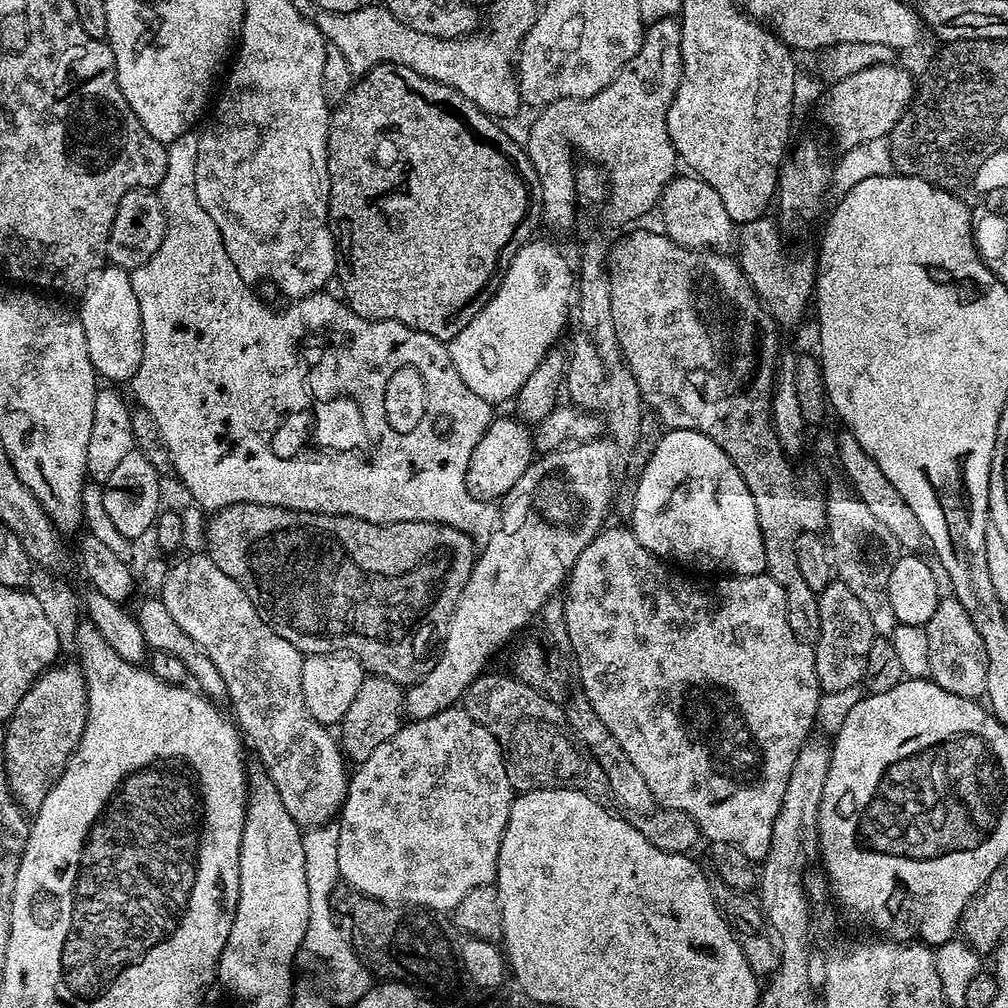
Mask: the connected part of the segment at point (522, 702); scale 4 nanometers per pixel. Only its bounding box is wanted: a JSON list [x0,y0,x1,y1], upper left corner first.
[462,674,608,793]

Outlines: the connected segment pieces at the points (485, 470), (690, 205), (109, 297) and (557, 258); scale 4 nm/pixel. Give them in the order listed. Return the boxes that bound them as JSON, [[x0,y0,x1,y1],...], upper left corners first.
[[466,416,533,500],[658,174,734,248],[78,266,144,382],[447,238,574,406]]

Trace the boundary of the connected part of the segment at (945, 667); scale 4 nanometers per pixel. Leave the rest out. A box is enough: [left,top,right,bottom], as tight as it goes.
[923,598,988,700]

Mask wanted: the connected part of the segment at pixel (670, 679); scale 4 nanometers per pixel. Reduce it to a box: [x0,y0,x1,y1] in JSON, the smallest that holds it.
[562,527,822,862]

